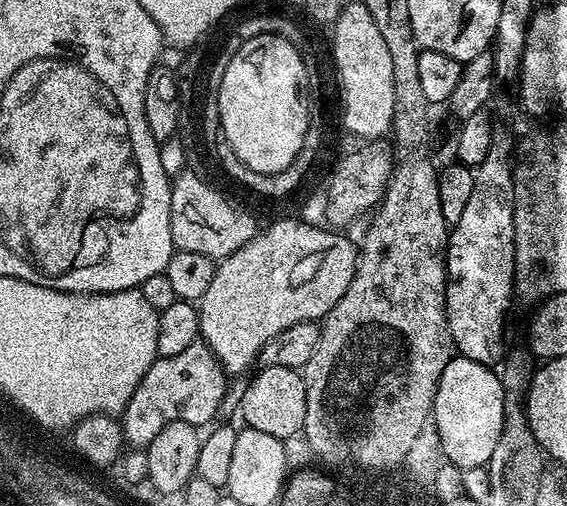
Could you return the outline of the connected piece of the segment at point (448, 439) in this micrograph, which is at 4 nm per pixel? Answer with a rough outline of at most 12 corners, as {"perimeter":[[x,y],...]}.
{"perimeter":[[453,356],[434,415],[447,464],[487,466],[504,392],[487,365]]}

